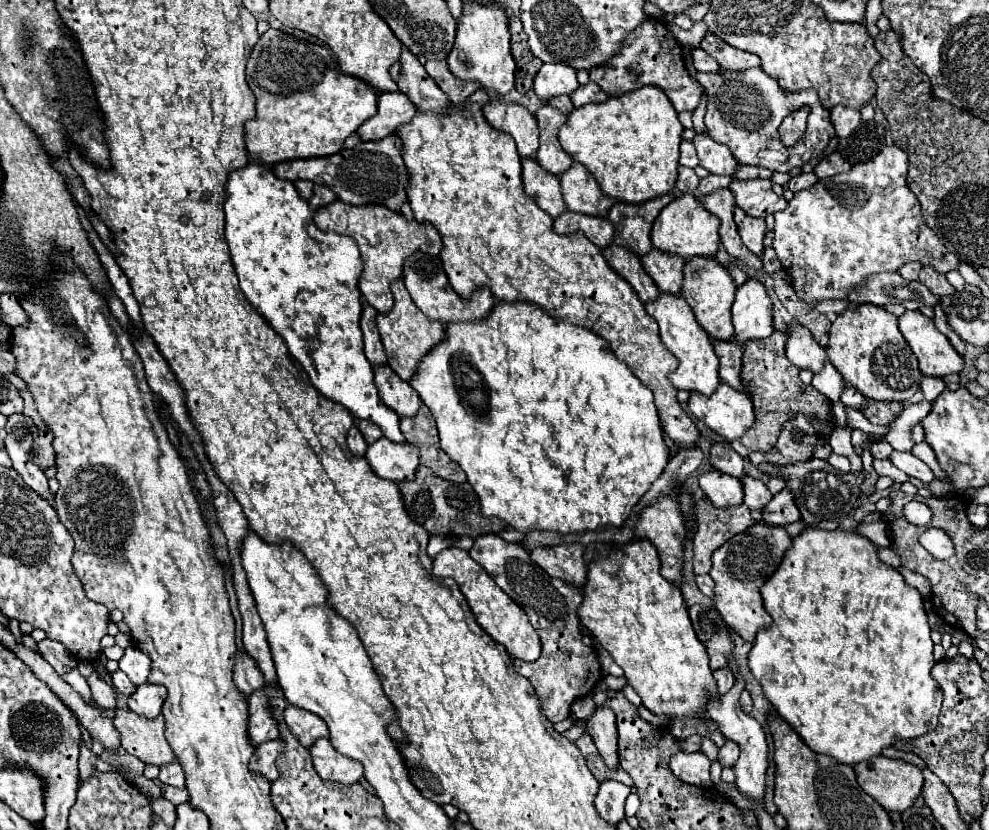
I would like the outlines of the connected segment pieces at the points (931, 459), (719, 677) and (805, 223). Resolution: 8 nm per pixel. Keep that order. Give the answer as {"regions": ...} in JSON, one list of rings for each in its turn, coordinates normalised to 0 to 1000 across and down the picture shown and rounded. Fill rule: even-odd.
{"regions":[[[[933,531],[933,534],[927,534],[927,536],[921,541],[921,546],[923,546],[925,551],[933,553],[933,555],[943,565],[943,570],[945,570],[945,575],[947,575],[947,577],[956,577],[956,570],[951,567],[951,563],[949,563],[949,558],[947,558],[947,553],[945,553],[943,541],[941,541],[935,531]]],[[[737,804],[721,808],[721,816],[723,816],[723,820],[725,820],[725,828],[727,828],[727,835],[729,835],[729,837],[731,837],[733,833],[737,833],[737,830],[741,828],[741,823],[743,823],[743,816],[741,816],[741,811],[737,808]]],[[[895,177],[885,192],[867,196],[858,208],[828,216],[822,225],[804,233],[796,252],[784,257],[782,300],[800,334],[804,355],[818,372],[824,372],[824,367],[834,360],[858,363],[858,353],[875,343],[879,331],[909,327],[909,322],[919,314],[941,319],[949,329],[968,324],[968,310],[956,300],[951,288],[947,288],[931,264],[929,242],[917,225],[917,187],[909,177]]]]}

